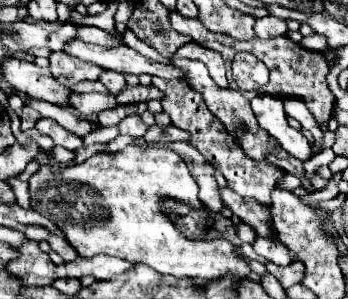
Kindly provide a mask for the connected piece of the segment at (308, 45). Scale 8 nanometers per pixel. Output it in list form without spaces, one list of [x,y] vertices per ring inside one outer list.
[[[314,33],[310,41],[300,41],[300,45],[302,45],[304,49],[312,49],[312,51],[318,51],[318,53],[320,53],[322,49],[326,49],[326,39],[324,39],[322,35]]]

